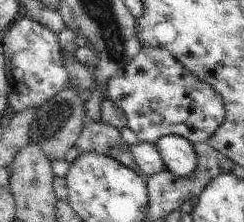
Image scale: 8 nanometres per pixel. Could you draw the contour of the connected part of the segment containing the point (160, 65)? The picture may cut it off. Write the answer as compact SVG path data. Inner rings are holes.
M143 47L128 65L123 66L107 81L106 87L105 95L123 109L127 117L127 127L136 133L140 142L155 145L160 138L172 134L185 137L195 146L206 142L225 120L226 110L220 94L211 85L192 75L183 64L162 48Z

